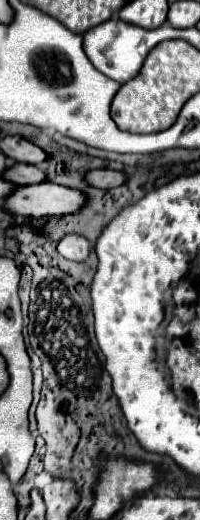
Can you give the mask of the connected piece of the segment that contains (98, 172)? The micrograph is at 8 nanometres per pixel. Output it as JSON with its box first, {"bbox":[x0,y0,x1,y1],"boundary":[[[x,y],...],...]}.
{"bbox":[87,169,127,189],"boundary":[[[93,169],[87,173],[87,181],[99,189],[121,187],[121,183],[125,183],[125,179],[127,179],[127,175],[123,171],[113,171],[113,169]]]}

